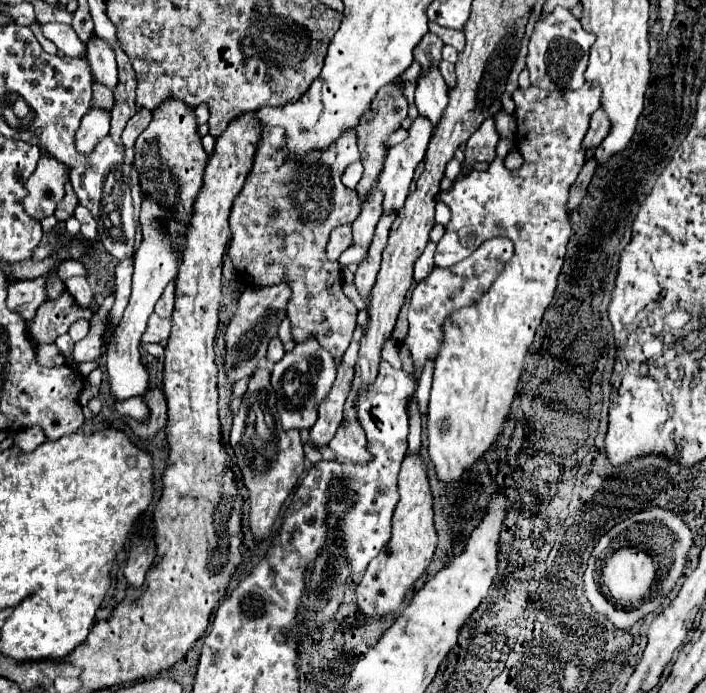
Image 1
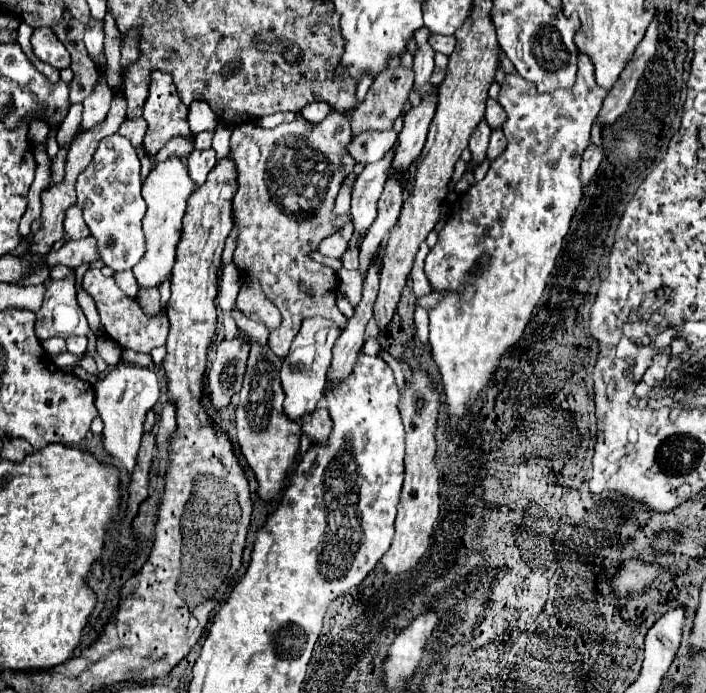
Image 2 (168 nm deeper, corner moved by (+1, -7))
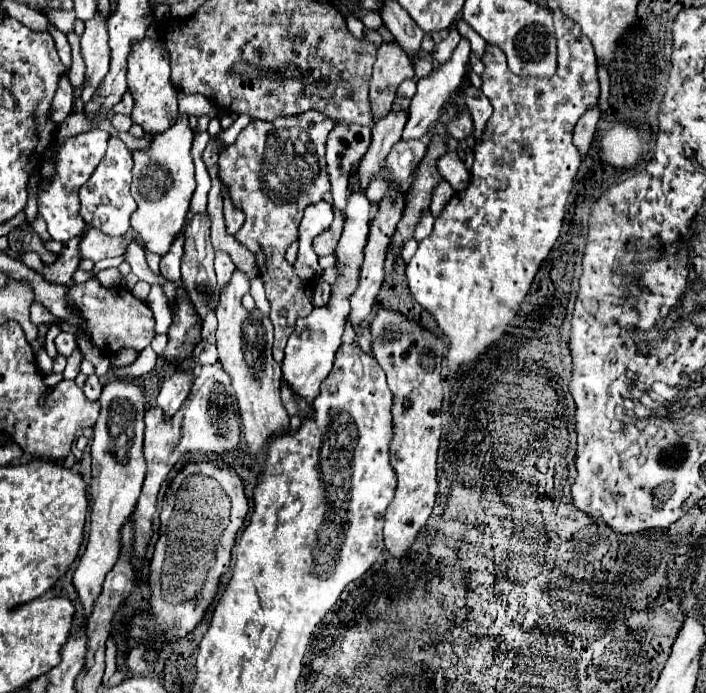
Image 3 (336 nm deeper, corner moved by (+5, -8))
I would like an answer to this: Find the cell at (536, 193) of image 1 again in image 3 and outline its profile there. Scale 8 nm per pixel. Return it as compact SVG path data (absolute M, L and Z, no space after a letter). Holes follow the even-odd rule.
M551 11L551 15L557 35L557 71L549 79L519 77L509 71L505 53L497 45L485 47L481 57L485 65L481 91L491 101L493 115L487 121L481 141L473 149L475 159L471 165L469 187L457 191L449 199L441 215L435 219L433 233L419 241L415 255L407 263L407 281L413 297L435 317L449 341L447 365L451 371L457 371L461 363L477 359L493 341L501 339L523 297L529 293L535 273L561 233L565 203L581 163L581 155L571 143L575 123L589 105L599 101L593 45L571 17L561 11Z

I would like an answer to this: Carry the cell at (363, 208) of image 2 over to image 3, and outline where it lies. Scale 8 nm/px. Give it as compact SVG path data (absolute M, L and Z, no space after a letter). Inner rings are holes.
M389 111L385 117L375 121L371 127L371 145L357 167L357 175L351 177L351 183L361 183L367 189L369 179L375 173L381 173L383 161L389 155L393 143L401 139L401 131L407 123L407 111Z

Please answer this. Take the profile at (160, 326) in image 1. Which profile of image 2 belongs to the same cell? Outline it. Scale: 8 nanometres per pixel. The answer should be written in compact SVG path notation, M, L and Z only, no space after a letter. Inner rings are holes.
M89 268L83 278L83 288L95 298L97 310L101 314L101 322L109 338L113 338L121 348L131 348L137 352L151 352L157 346L165 346L167 342L167 332L169 332L169 322L167 316L147 316L139 308L137 300L129 300L123 290L115 284L113 278L107 278L101 274L99 268Z

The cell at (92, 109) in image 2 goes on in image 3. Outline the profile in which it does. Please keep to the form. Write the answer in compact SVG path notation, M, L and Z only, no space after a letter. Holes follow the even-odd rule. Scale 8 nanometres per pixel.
M97 13L93 19L85 21L85 31L81 35L81 53L87 65L85 89L81 101L87 103L93 91L99 87L109 71L109 43L107 43L107 21Z

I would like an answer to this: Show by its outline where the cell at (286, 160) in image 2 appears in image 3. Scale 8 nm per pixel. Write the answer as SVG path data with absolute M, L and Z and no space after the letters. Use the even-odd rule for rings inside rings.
M305 111L293 117L277 117L273 121L261 121L253 119L237 137L237 141L229 147L219 157L219 177L225 185L229 185L231 199L233 203L243 209L247 215L243 227L237 231L237 241L243 243L255 257L257 257L257 267L259 273L265 281L265 291L267 291L267 301L271 303L271 321L275 325L275 343L273 343L273 359L277 363L283 361L283 349L285 343L295 327L295 321L299 317L309 315L313 309L311 305L311 295L313 295L313 285L297 279L293 265L285 261L285 249L291 245L291 241L297 241L297 227L301 221L301 215L309 203L321 201L323 193L329 191L329 177L325 175L325 139L329 131L333 129L335 121L329 119L323 113L317 111Z

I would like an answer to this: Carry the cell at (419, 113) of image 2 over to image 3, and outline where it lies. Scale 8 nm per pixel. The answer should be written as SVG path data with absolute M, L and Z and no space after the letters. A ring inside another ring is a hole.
M461 37L459 45L455 47L455 51L451 53L451 59L447 63L441 63L437 69L433 69L427 77L421 77L417 83L417 93L411 99L411 107L409 107L409 119L407 125L403 129L403 139L421 139L427 131L433 129L433 125L437 123L443 107L451 101L451 97L459 91L463 79L465 79L465 71L469 65L469 55L471 55L471 45L465 37Z

